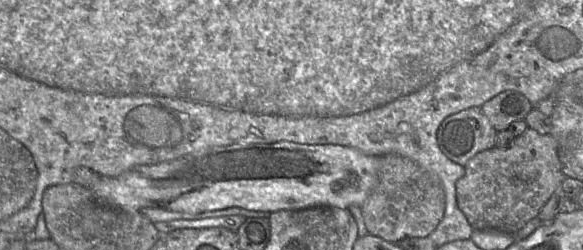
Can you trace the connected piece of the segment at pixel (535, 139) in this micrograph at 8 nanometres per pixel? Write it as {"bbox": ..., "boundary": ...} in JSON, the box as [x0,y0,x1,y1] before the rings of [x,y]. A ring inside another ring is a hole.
{"bbox":[456,128,565,234],"boundary":[[[527,128],[508,147],[494,146],[479,152],[466,163],[465,174],[456,182],[456,200],[459,209],[474,229],[515,234],[540,213],[565,177],[556,139],[550,134],[542,135]]]}

